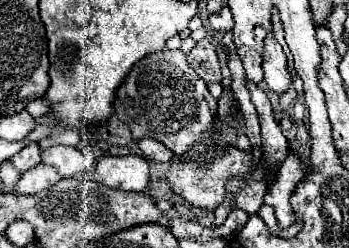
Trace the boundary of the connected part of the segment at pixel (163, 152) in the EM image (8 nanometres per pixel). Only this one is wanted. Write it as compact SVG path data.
M142 138L138 142L138 148L146 160L158 160L160 164L166 164L166 160L172 160L172 152L158 140L154 138Z

